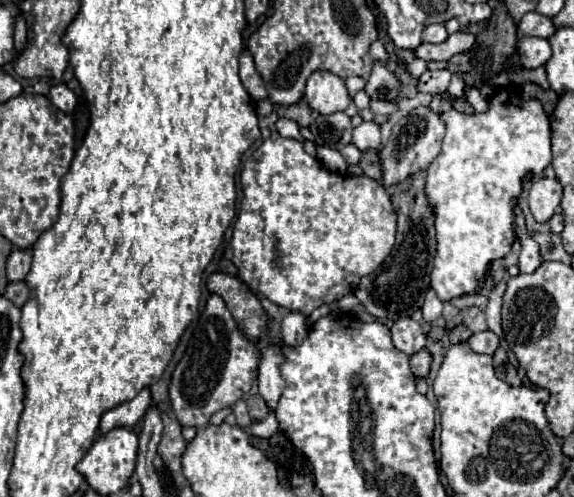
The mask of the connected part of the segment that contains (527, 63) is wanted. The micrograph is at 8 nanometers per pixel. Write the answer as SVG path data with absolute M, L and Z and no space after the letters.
M522 37L518 41L518 53L520 53L520 63L526 69L536 69L540 65L546 65L548 59L552 57L552 49L548 39L542 37Z

